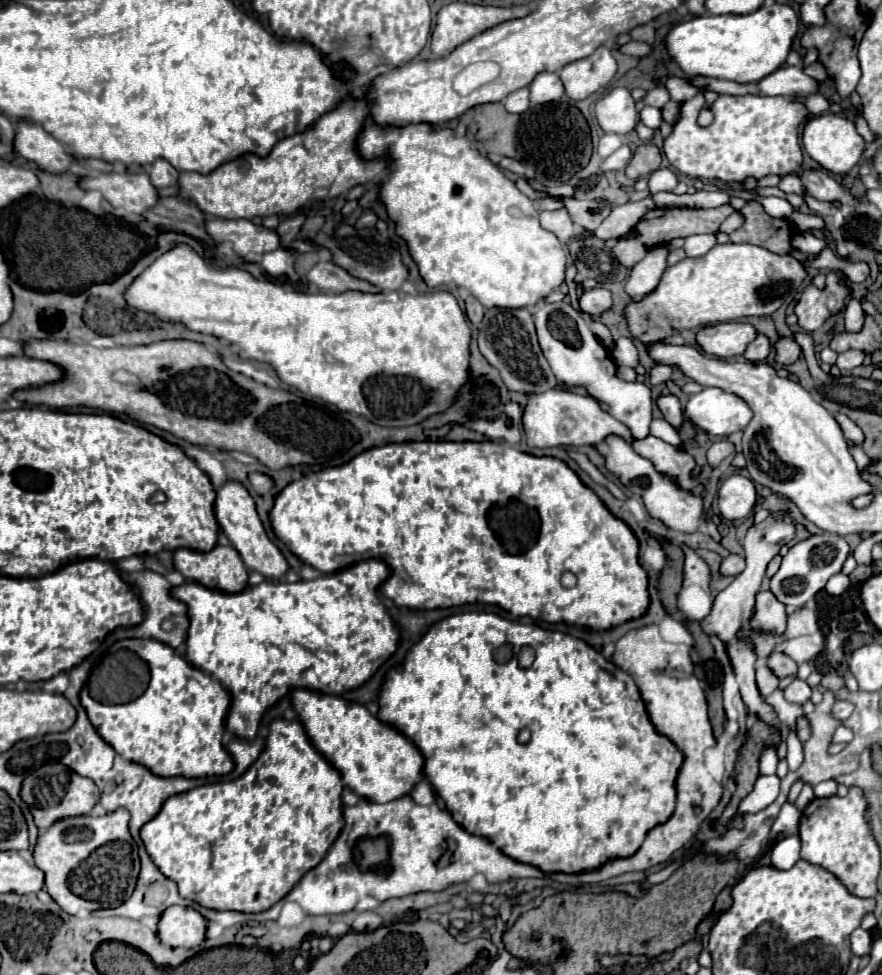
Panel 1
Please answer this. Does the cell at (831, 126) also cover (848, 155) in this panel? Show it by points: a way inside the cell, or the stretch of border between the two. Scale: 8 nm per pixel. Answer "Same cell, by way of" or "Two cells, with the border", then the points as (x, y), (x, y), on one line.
Same cell, by way of (829, 140)

